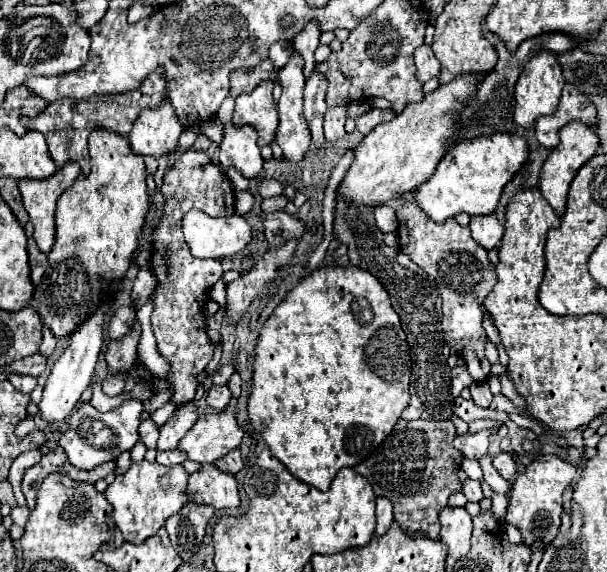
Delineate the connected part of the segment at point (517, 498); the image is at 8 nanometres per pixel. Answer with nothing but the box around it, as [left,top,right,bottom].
[505,456,577,548]

